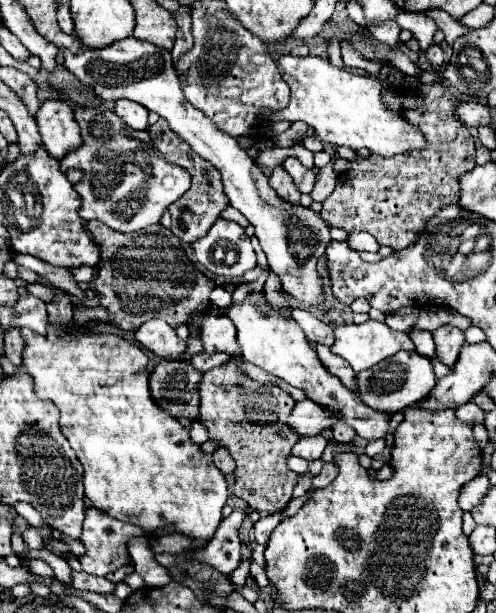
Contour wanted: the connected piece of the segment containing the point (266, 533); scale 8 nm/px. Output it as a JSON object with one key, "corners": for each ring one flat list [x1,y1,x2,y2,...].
{"corners":[[274,512,274,514,268,514,264,518,260,518,256,524,254,524,254,532,256,532,256,542,258,544,266,544,272,530,284,520,284,512]]}

